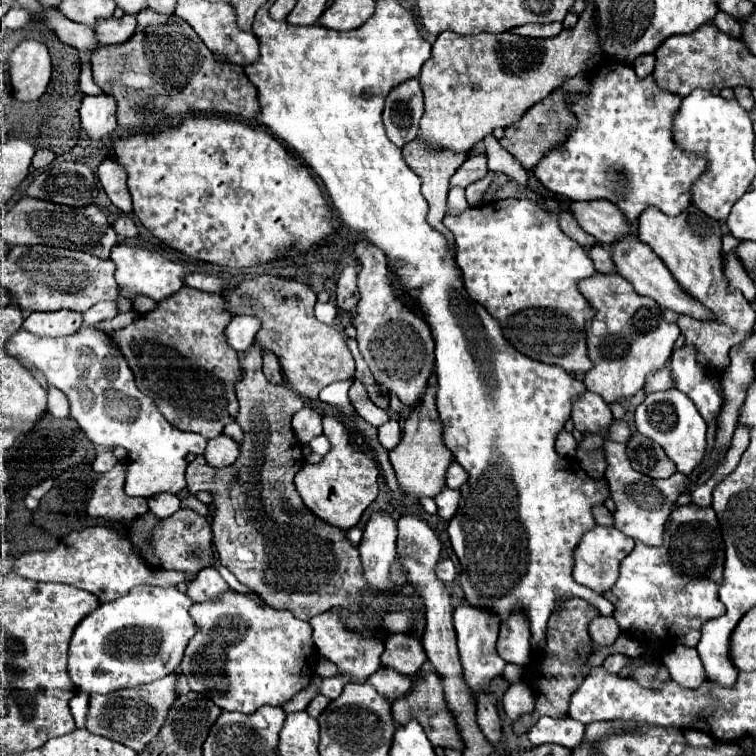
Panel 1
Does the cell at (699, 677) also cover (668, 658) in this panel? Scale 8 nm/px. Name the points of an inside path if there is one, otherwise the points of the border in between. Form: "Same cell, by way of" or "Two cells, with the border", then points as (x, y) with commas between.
Same cell, by way of (684, 671)

